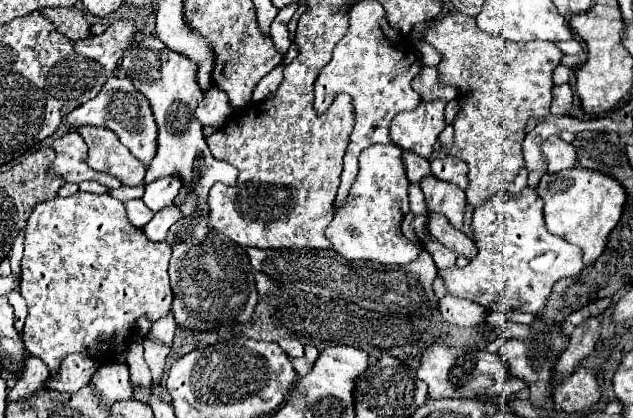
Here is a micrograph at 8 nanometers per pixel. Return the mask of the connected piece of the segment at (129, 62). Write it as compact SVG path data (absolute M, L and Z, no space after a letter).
M148 37L128 51L128 55L120 63L120 69L134 83L134 87L150 101L158 125L158 149L154 159L150 161L142 187L121 186L118 189L110 189L108 194L123 202L130 200L125 204L129 221L135 227L144 227L154 215L142 199L137 199L143 196L145 185L162 177L180 177L182 187L186 189L186 197L182 199L182 205L178 205L182 217L170 227L166 235L166 243L172 243L172 259L168 273L174 291L174 319L178 326L202 333L214 327L250 323L254 307L258 303L258 293L248 255L226 235L218 235L214 229L210 229L206 221L206 199L210 187L216 181L238 179L238 171L232 165L222 163L210 155L202 125L194 117L194 111L204 97L200 87L196 85L198 67L188 57L170 51L160 39Z

